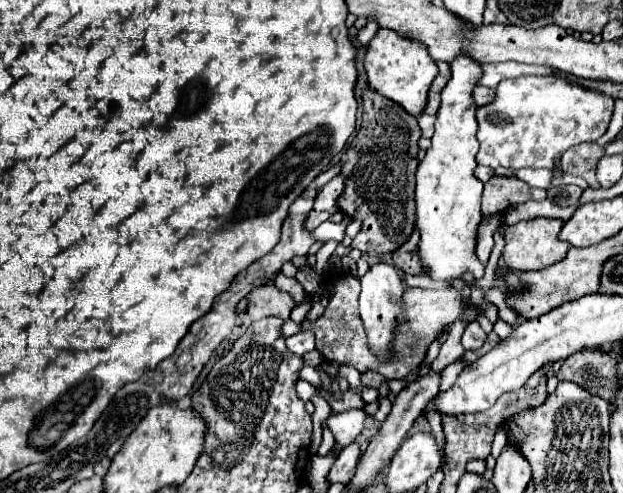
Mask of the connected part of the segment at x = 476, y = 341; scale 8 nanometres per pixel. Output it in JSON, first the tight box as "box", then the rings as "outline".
{"box":[461,321,487,351],"outline":[[[475,321],[475,323],[469,323],[465,327],[465,333],[461,337],[461,345],[465,351],[477,351],[487,339],[487,333],[481,329],[481,325]]]}

